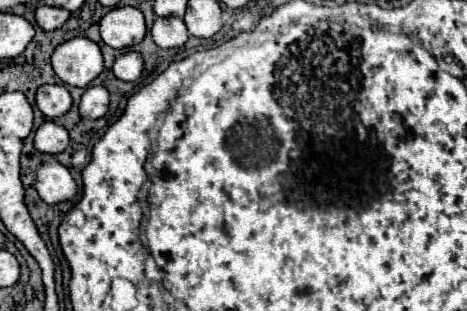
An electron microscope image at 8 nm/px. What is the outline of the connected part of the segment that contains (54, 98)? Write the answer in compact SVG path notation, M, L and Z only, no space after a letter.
M41 85L37 89L35 99L37 99L39 111L49 119L65 115L71 109L71 103L73 103L69 91L61 85Z

